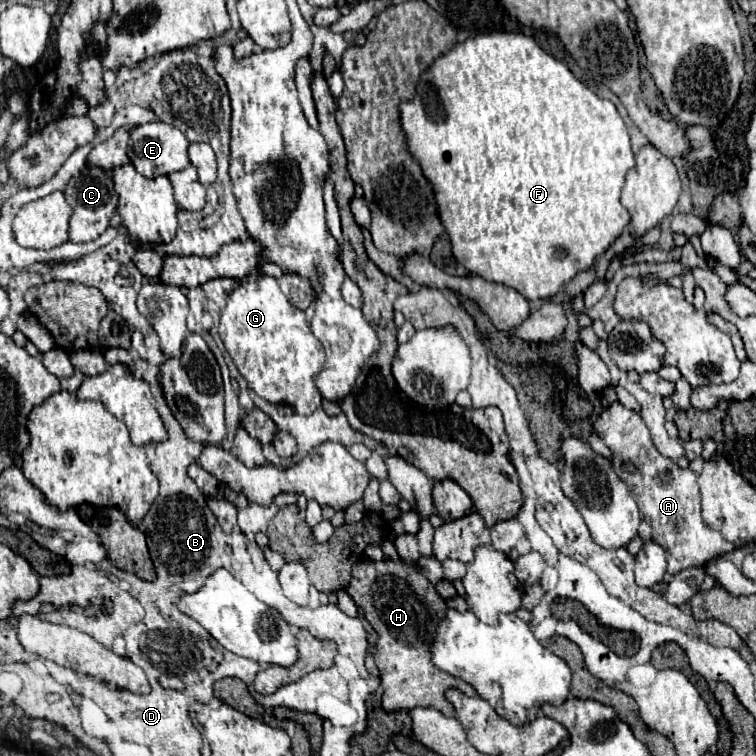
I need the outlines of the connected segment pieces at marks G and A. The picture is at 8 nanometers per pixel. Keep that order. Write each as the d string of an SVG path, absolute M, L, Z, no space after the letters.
M252 276L240 282L228 298L226 308L220 318L220 338L232 356L238 372L246 378L248 388L254 390L260 398L270 404L288 404L296 414L310 416L316 408L322 406L322 396L316 388L316 372L324 368L324 346L316 336L312 336L310 324L302 310L294 308L288 298L282 294L276 278L272 276Z
M614 402L594 422L594 430L612 450L614 472L632 492L640 516L652 526L652 540L664 548L670 574L682 572L690 566L706 566L712 558L736 550L732 542L724 540L720 532L708 528L700 518L698 476L690 468L682 470L674 460L656 450L644 420L634 410Z

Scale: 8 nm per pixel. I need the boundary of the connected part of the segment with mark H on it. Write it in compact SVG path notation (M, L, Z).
M394 560L356 562L352 568L348 594L356 606L362 606L364 618L378 632L374 662L380 670L380 684L384 688L384 710L412 710L416 706L424 706L436 708L444 716L454 716L454 708L444 698L444 692L448 688L458 688L468 696L476 694L470 684L438 670L430 660L430 644L448 606L436 594L434 586L426 580L420 568Z

